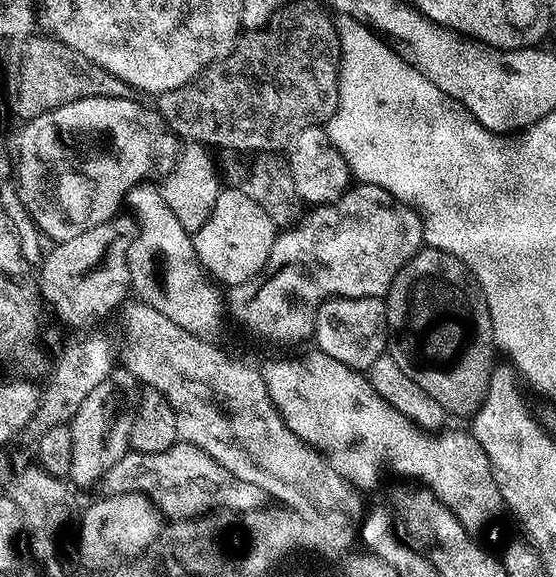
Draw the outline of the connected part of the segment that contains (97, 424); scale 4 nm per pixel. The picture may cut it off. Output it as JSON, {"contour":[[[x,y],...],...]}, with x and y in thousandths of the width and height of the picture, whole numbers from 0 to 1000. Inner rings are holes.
{"contour":[[[200,645],[196,653],[182,659],[160,685],[151,688],[137,719],[122,731],[129,754],[129,804],[124,811],[124,832],[135,846],[174,842],[194,811],[228,783],[230,768],[225,752],[209,752],[205,730],[212,693],[219,688],[223,669],[232,655],[218,645]],[[214,646],[214,648],[212,648]]]}

